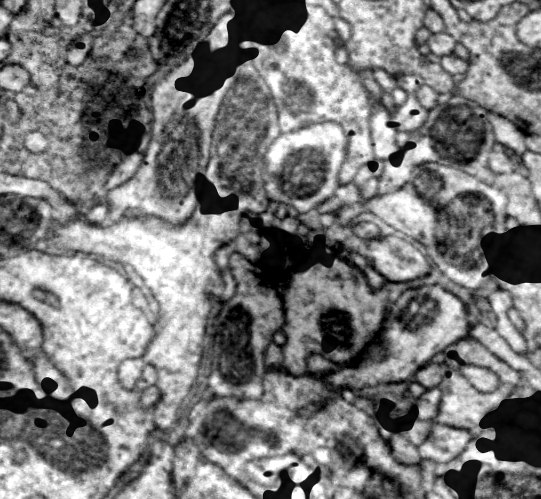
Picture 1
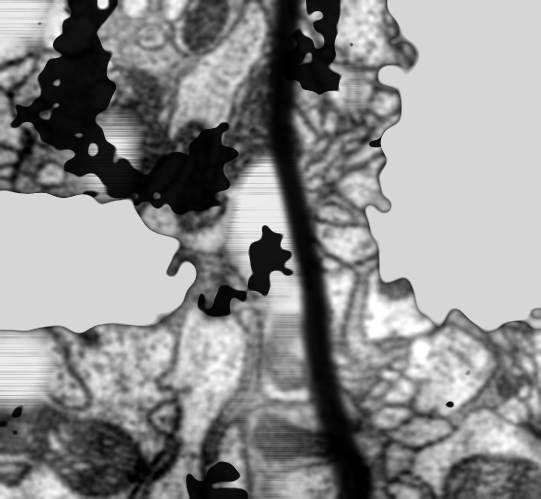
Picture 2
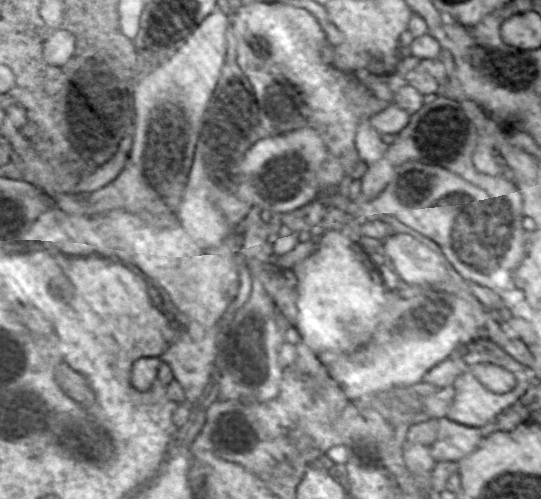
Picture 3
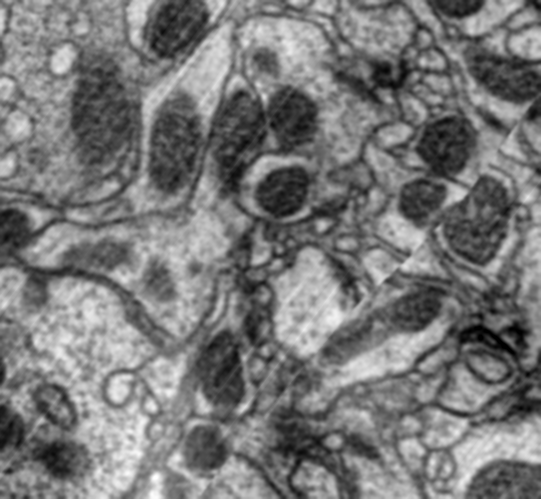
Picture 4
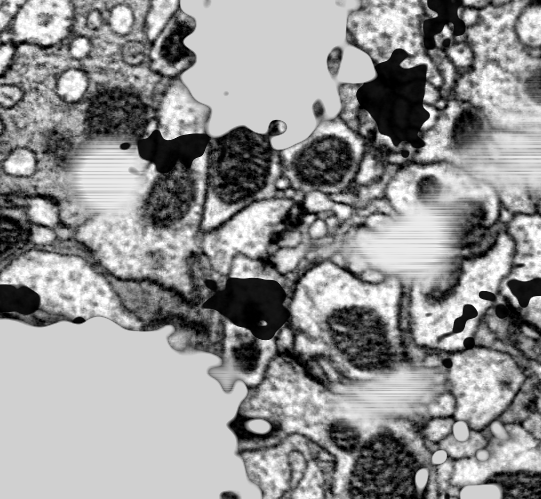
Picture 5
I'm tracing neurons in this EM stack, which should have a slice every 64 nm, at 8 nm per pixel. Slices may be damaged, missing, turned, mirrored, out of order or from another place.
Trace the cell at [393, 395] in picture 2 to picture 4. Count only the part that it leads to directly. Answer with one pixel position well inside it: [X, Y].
[424, 393]

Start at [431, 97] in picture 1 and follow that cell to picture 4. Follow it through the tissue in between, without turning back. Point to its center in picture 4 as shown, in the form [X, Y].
[414, 110]

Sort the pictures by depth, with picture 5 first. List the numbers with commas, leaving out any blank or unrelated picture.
5, 2, 1, 3, 4

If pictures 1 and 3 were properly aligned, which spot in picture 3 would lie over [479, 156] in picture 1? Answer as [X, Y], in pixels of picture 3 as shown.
[463, 157]

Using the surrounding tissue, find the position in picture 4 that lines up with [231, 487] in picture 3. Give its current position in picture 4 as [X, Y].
[224, 475]

